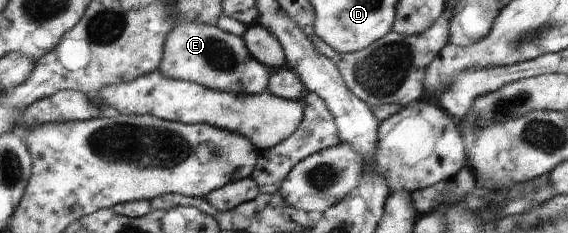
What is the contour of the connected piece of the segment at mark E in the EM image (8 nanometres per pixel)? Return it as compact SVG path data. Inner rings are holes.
M179 23L172 27L159 69L169 79L198 83L233 95L263 94L271 79L271 69L251 54L242 37L202 23Z

